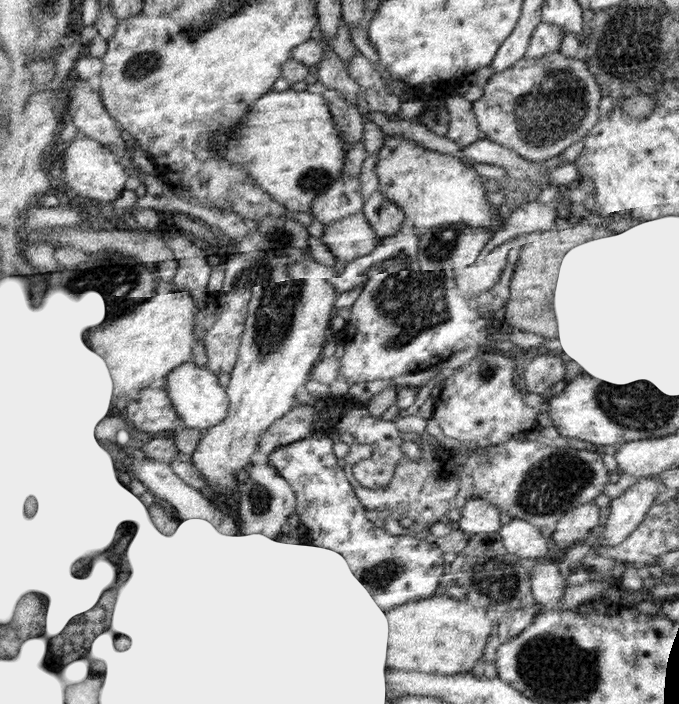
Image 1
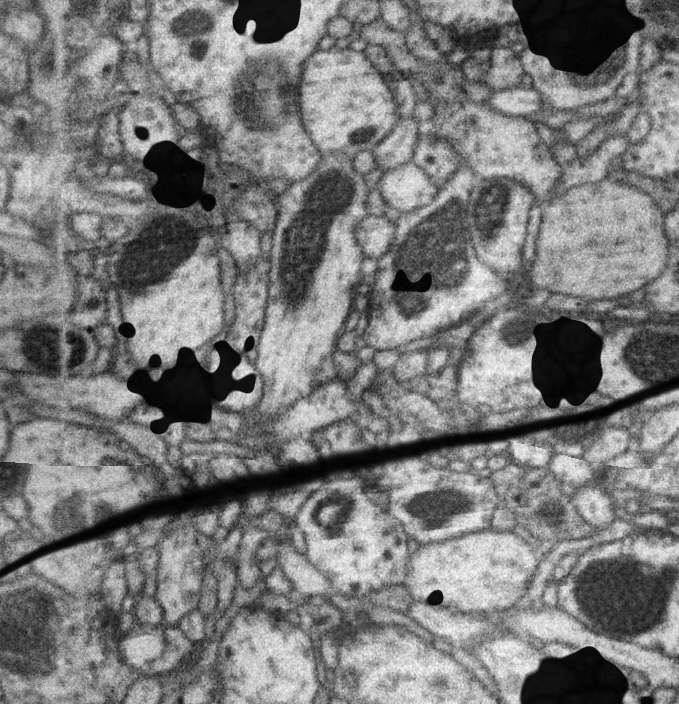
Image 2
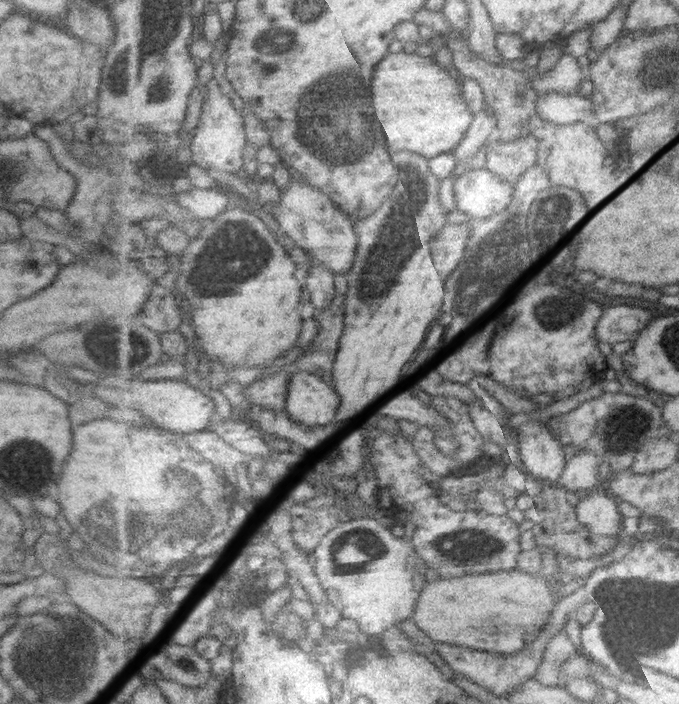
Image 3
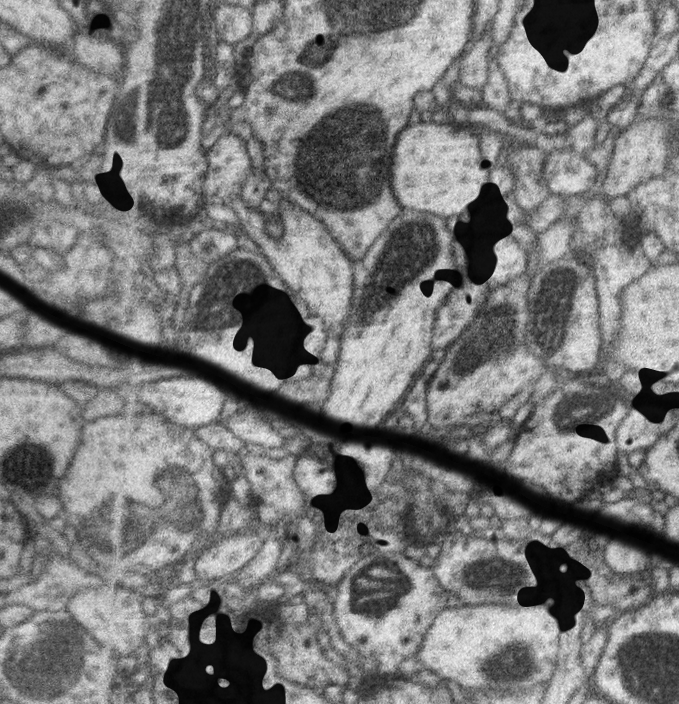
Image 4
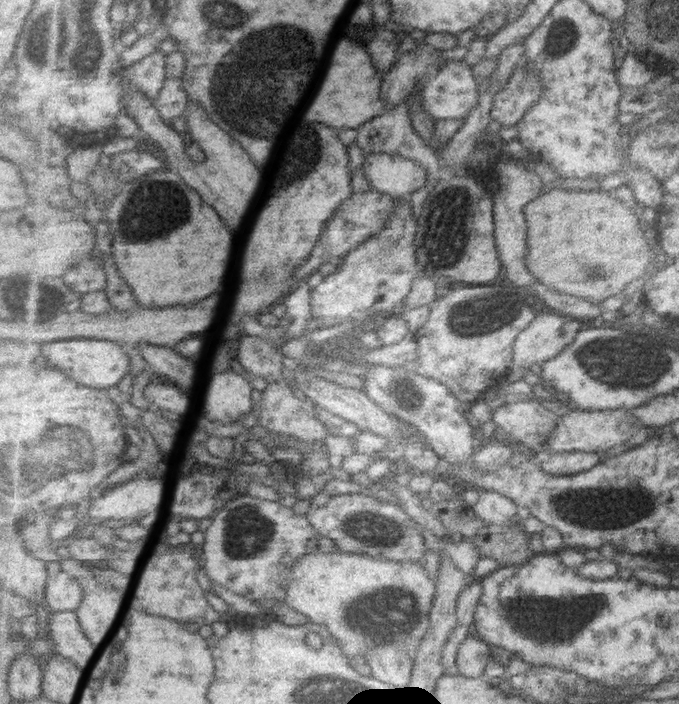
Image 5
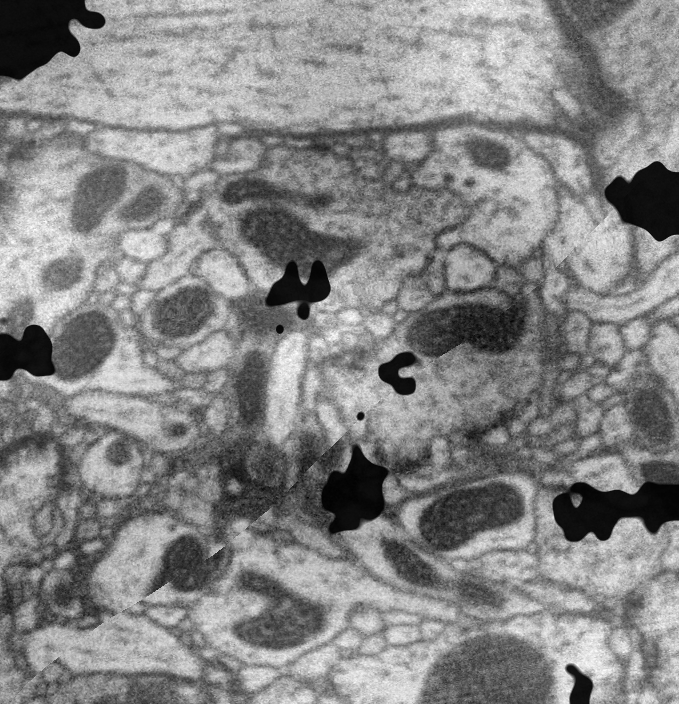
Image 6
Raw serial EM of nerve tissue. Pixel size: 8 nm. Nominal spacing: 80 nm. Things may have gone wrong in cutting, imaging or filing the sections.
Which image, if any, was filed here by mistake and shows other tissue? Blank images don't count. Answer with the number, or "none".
6

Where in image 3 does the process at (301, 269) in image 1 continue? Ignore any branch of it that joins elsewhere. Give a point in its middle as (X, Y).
(449, 248)

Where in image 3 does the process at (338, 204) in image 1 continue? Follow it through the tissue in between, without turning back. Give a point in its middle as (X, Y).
(475, 140)

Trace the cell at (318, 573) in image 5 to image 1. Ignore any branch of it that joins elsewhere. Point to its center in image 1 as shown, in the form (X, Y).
(441, 634)

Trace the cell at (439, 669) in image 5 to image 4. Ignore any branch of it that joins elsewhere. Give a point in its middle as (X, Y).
(570, 676)

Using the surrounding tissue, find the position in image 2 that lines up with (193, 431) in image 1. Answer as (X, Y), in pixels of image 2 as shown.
(224, 414)

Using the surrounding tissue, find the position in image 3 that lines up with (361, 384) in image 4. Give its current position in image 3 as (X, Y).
(376, 339)

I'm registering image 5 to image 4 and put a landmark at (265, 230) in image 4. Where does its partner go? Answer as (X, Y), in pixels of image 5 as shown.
(184, 153)

